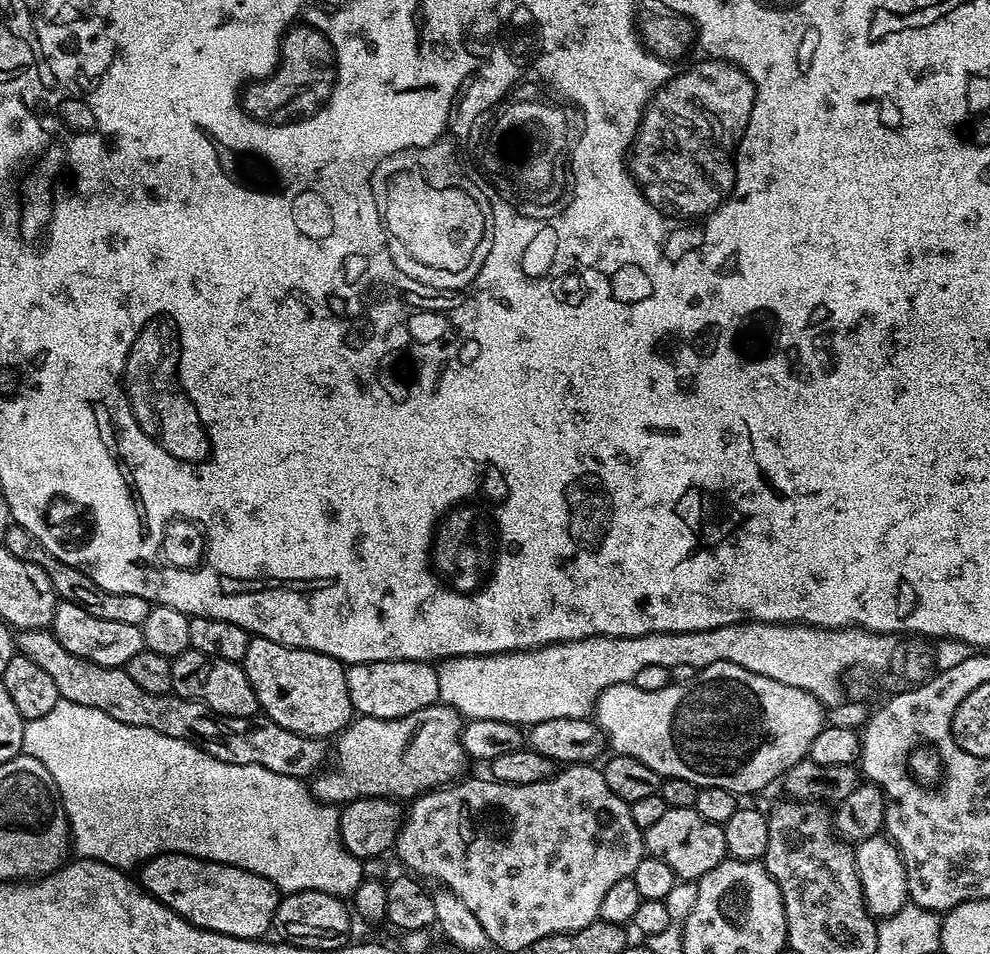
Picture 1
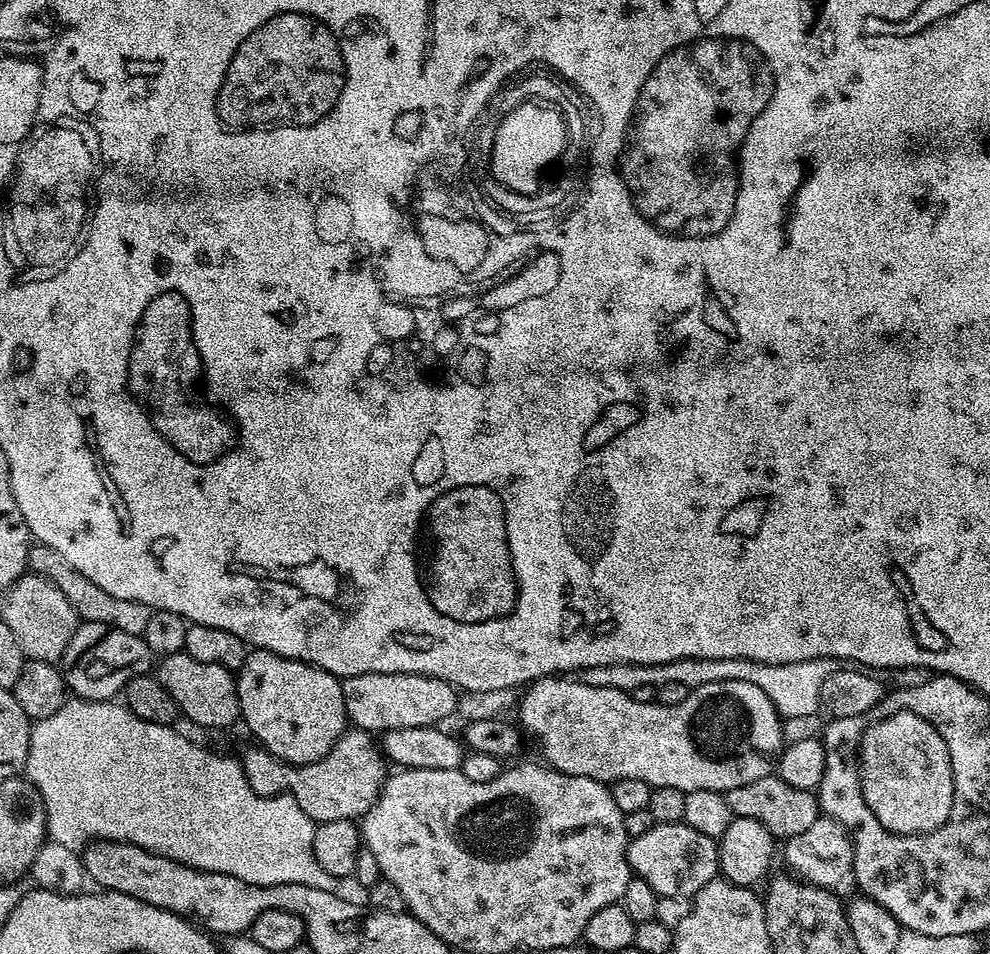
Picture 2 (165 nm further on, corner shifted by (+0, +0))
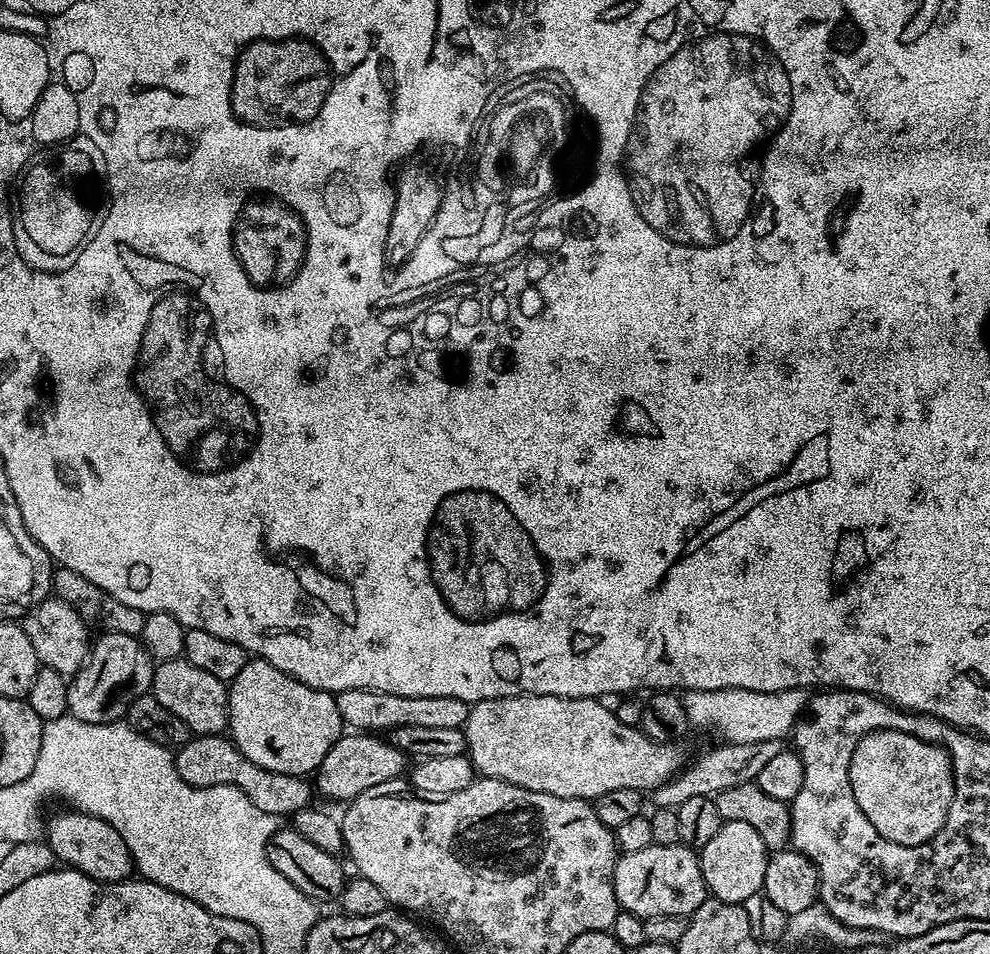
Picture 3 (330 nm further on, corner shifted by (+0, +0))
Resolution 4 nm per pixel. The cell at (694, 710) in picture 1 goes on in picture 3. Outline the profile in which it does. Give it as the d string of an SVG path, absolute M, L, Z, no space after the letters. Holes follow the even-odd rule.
M503 696L502 698L490 698L480 700L468 709L468 721L464 724L464 737L468 743L466 753L481 777L493 780L505 780L519 788L534 790L542 794L554 794L558 798L574 798L594 802L602 794L610 794L610 790L626 790L627 788L639 788L641 790L655 790L660 788L667 780L672 779L681 768L685 767L686 760L680 757L680 752L675 743L659 744L654 742L645 732L641 732L637 726L626 726L618 722L615 711L607 708L607 703L596 698L562 698L561 696Z

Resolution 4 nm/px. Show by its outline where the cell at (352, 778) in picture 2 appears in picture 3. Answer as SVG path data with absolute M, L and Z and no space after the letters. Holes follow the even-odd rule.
M193 735L188 741L180 745L179 748L175 749L174 755L178 776L182 778L184 782L195 788L205 788L206 786L234 786L238 790L242 790L242 794L246 794L246 798L250 798L250 802L254 802L254 806L258 806L258 810L266 810L266 814L277 818L283 818L283 816L286 816L286 818L293 817L295 812L302 811L303 808L309 807L308 788L310 792L310 784L305 777L278 774L274 770L266 770L262 766L250 762L246 758L246 754L238 751L236 745L232 743L227 735Z

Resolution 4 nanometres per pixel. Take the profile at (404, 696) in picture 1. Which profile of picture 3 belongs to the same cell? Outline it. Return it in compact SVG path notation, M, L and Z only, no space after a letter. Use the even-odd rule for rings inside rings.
M355 688L335 693L338 714L342 714L345 725L360 734L384 734L398 726L439 726L463 728L468 721L470 707L458 698L410 698L402 694L379 692L369 688Z

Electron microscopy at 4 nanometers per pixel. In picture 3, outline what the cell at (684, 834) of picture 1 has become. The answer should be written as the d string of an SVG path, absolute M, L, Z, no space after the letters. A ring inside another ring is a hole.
M651 844L646 850L638 850L634 854L623 853L616 861L614 870L614 890L616 900L621 909L645 920L659 916L691 917L693 912L702 906L704 900L709 899L710 893L706 882L702 878L700 857L687 844Z

